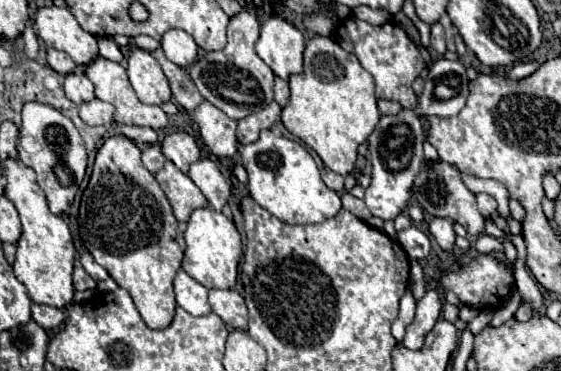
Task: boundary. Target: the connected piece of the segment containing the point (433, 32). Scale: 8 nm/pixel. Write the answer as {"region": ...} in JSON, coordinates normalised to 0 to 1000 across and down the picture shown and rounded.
{"region":[[[774,62],[766,78],[766,121],[777,143],[784,143],[784,148],[795,143],[795,105],[791,105],[791,78],[784,62]]]}

